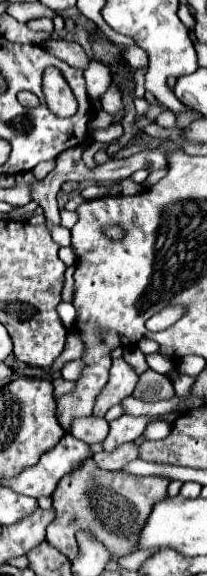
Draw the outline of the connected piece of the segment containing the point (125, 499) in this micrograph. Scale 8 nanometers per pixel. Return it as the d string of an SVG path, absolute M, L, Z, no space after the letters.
M87 460L83 468L63 476L57 484L57 492L51 494L57 516L47 526L47 540L69 560L73 560L79 550L75 534L79 530L87 530L99 542L103 542L113 556L125 556L137 546L139 530L143 528L153 504L167 496L169 482L171 480L163 476L129 476L125 472L103 472L93 460Z

